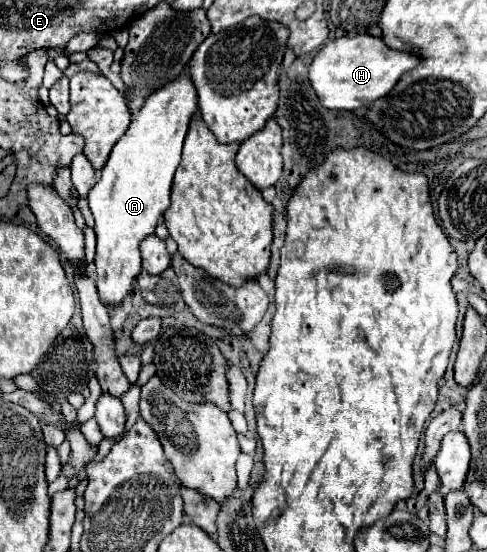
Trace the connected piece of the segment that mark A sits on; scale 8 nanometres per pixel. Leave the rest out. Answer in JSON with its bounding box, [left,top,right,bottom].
[88,70,198,308]

